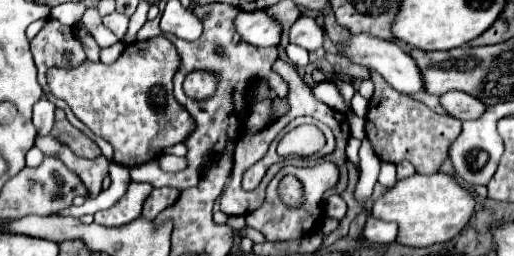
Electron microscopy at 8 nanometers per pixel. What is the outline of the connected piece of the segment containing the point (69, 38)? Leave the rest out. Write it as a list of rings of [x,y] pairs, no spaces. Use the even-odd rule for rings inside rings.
[[[49,18],[43,26],[43,30],[31,40],[31,52],[35,66],[39,70],[39,84],[45,92],[45,96],[53,96],[47,86],[47,70],[49,68],[77,68],[83,64],[85,50],[81,40],[73,32],[75,28],[69,28],[61,24],[55,18]]]

